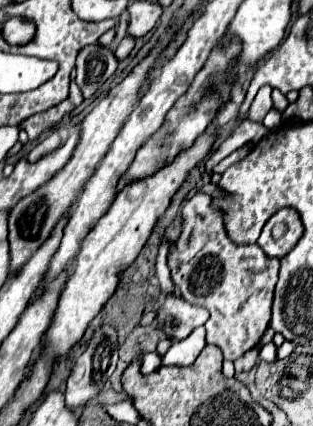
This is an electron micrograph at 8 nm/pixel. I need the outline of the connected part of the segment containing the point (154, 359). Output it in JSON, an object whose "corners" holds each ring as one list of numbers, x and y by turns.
{"corners":[[156,351,144,355,144,359,142,359,142,363,140,363,140,371,142,371,142,375,148,375,148,373,156,371,156,369,160,367,160,361,162,361,162,357,160,357]]}

